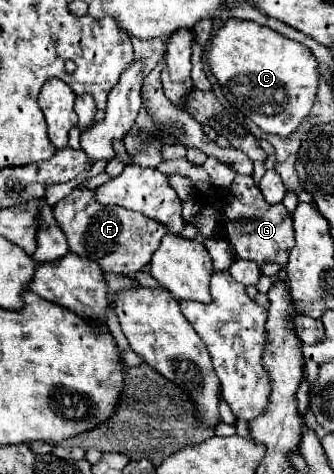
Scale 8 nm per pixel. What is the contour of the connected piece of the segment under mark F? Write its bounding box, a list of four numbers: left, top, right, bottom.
[53,187,167,275]

